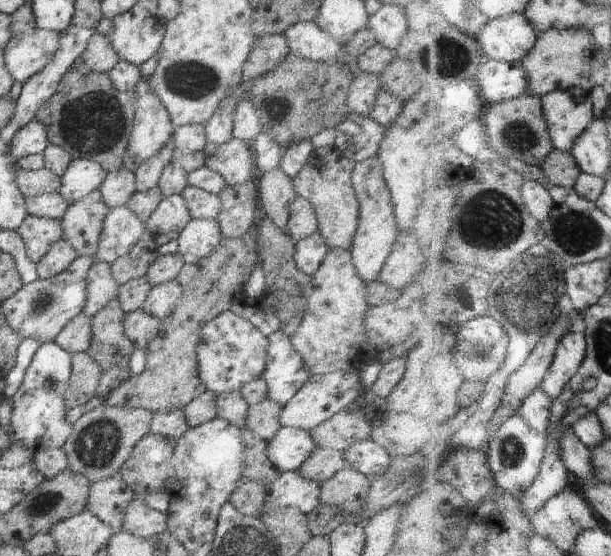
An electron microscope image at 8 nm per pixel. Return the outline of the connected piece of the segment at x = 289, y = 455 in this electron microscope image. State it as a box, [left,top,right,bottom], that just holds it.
[267,427,317,473]

